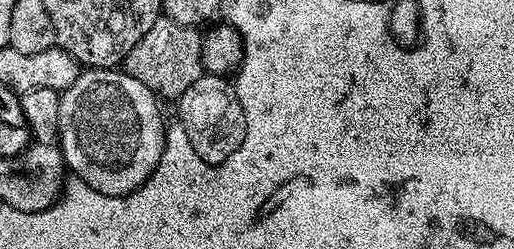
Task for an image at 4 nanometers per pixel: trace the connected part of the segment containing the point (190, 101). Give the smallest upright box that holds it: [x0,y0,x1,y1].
[175,73,245,168]

